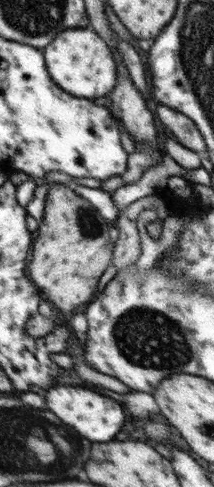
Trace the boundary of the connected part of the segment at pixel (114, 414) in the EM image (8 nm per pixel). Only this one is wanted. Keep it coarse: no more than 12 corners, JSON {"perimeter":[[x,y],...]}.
{"perimeter":[[50,387],[48,409],[82,437],[112,441],[124,409],[82,387]]}

